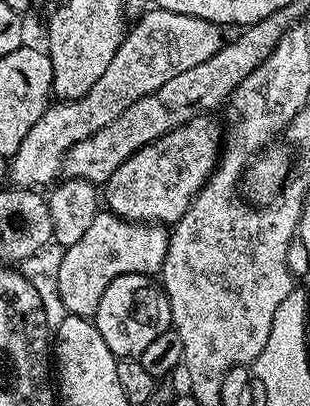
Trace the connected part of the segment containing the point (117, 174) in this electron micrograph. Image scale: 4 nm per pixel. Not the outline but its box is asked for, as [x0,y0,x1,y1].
[104,115,224,223]

